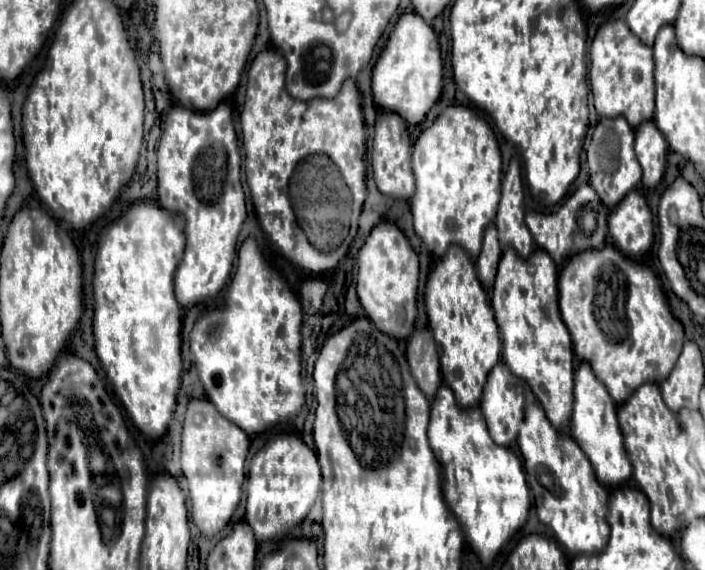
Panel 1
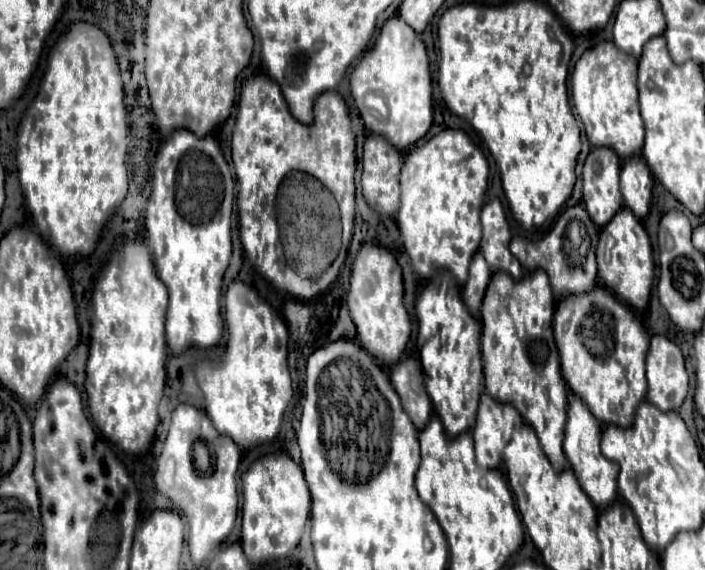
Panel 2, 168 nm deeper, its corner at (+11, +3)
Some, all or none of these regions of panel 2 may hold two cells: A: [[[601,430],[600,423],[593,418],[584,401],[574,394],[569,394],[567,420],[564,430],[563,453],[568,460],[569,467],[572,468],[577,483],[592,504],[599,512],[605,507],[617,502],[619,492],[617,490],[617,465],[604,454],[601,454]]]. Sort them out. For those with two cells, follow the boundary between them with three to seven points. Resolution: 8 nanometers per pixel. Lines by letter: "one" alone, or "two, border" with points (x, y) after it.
A: one

